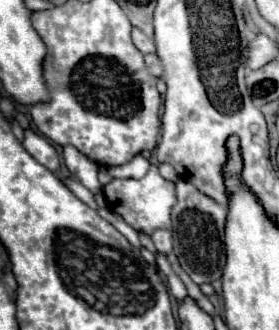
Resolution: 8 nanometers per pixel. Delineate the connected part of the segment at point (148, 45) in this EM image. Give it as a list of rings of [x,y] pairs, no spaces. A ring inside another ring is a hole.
[[[137,28],[133,30],[133,44],[143,52],[143,54],[153,54],[155,52],[155,44],[151,38],[147,38],[143,32],[139,32]]]

